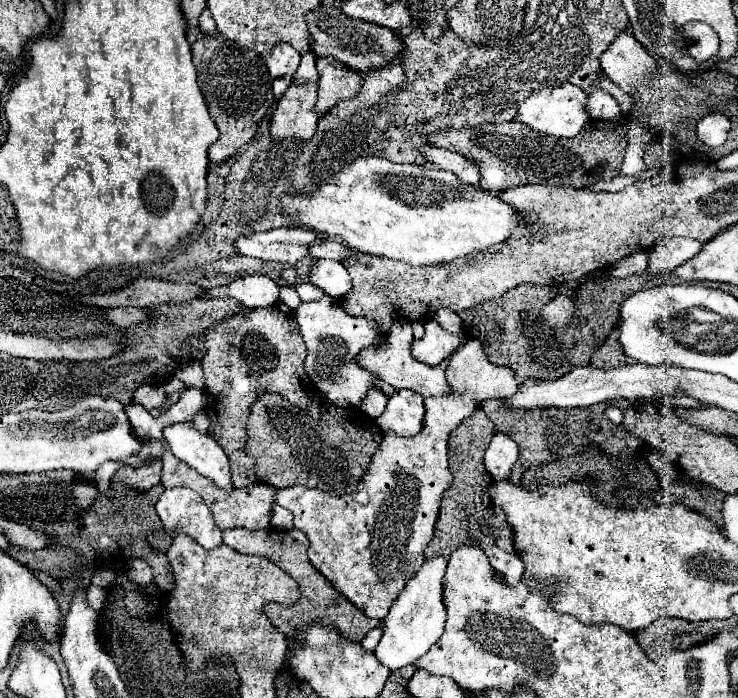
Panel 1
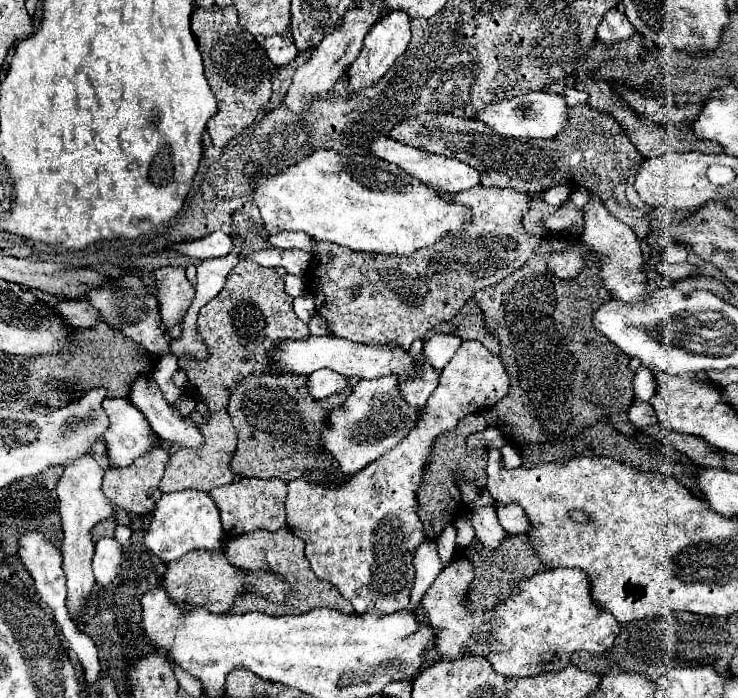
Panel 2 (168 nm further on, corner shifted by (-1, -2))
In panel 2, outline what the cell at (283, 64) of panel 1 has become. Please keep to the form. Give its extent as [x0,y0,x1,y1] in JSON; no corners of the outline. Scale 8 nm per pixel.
[265,34,297,66]

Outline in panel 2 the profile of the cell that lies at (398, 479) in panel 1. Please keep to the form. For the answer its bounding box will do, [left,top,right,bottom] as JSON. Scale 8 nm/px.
[285,342,509,614]

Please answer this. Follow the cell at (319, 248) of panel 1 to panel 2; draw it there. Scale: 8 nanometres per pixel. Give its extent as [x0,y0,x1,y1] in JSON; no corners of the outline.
[269,232,313,252]

